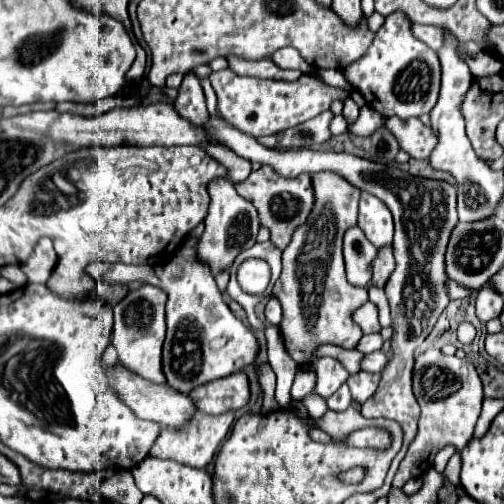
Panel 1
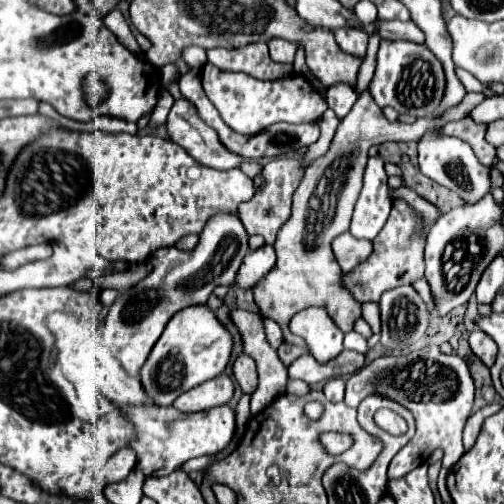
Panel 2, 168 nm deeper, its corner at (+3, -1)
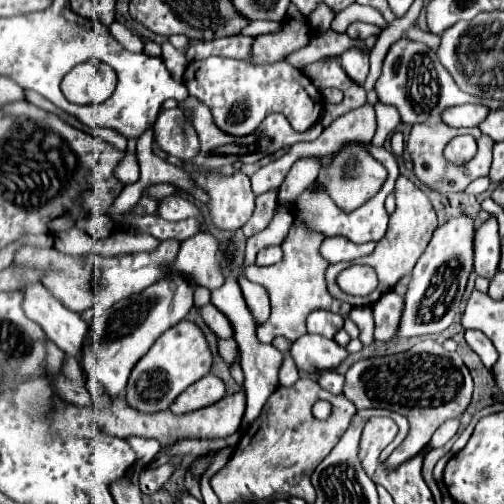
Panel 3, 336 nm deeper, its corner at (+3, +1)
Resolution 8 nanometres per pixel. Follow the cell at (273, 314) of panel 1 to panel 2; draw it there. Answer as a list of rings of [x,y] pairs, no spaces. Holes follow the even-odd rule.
[[[233,311],[231,317],[233,317],[235,325],[239,327],[239,333],[241,333],[241,339],[243,339],[243,351],[257,361],[259,387],[251,395],[251,413],[255,415],[261,409],[265,409],[269,403],[273,403],[273,399],[277,399],[281,393],[285,393],[285,387],[287,387],[287,367],[283,365],[283,361],[279,359],[277,351],[267,341],[265,325],[263,325],[265,317],[261,313],[253,313],[253,311]]]

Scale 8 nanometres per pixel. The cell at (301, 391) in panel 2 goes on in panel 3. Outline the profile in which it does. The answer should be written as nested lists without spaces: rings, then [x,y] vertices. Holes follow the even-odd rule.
[[[283,353],[283,363],[281,363],[281,373],[279,373],[279,383],[285,387],[291,387],[299,379],[297,365],[289,353]]]

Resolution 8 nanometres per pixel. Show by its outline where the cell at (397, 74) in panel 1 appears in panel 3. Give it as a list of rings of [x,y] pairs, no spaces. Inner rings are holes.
[[[403,37],[389,49],[389,53],[383,61],[383,73],[377,79],[375,89],[377,89],[379,101],[393,105],[399,111],[399,117],[405,125],[425,123],[429,117],[439,117],[447,107],[461,105],[461,103],[477,103],[479,101],[491,109],[497,109],[501,105],[500,101],[494,99],[475,99],[469,93],[463,93],[455,85],[455,81],[447,73],[447,69],[439,63],[435,51],[423,43],[409,41],[407,37]]]

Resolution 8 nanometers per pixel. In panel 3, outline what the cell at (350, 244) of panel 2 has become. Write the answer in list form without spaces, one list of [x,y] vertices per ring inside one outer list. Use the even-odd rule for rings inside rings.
[[[327,237],[321,245],[321,255],[329,263],[341,263],[341,261],[355,261],[363,255],[369,255],[375,249],[375,243],[353,243],[345,237]]]

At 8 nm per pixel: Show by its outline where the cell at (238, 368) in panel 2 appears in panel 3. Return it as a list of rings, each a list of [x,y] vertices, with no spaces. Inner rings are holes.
[[[219,339],[217,341],[217,351],[223,357],[223,361],[227,365],[231,365],[235,355],[237,355],[237,343],[235,343],[235,339]]]

